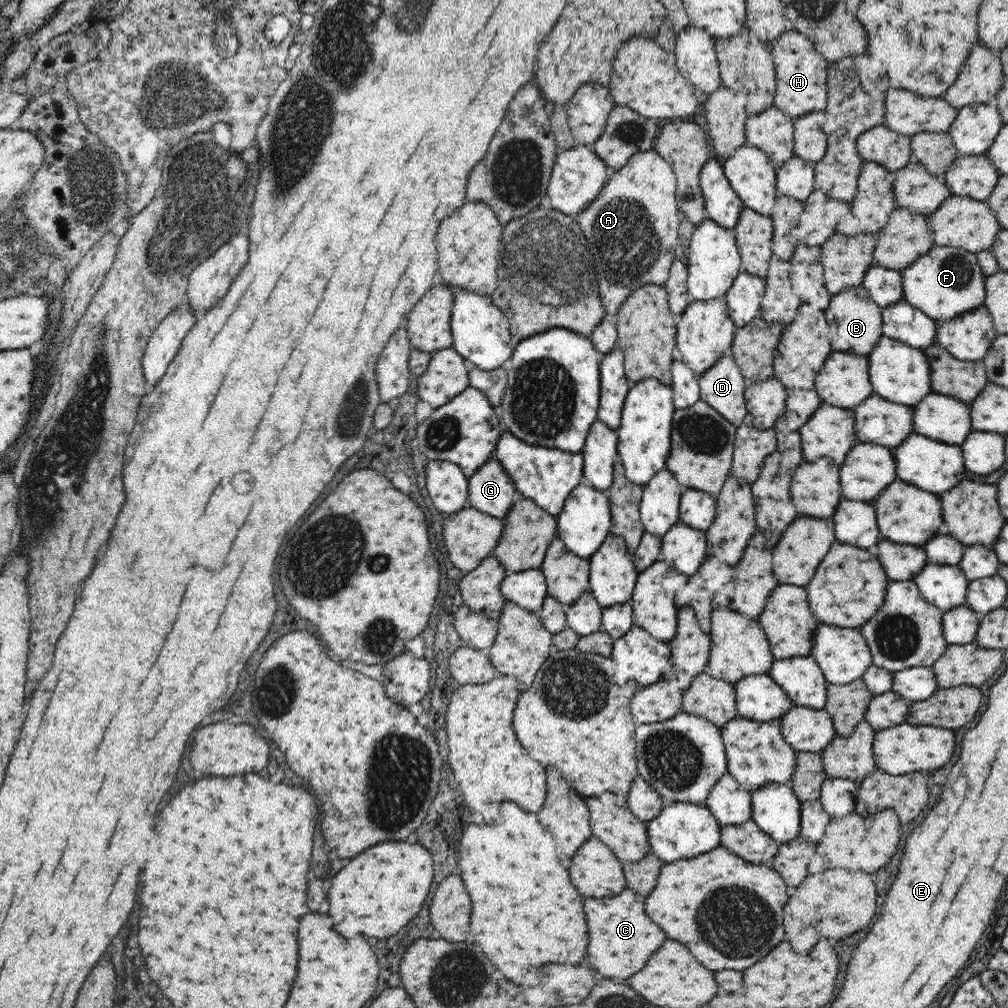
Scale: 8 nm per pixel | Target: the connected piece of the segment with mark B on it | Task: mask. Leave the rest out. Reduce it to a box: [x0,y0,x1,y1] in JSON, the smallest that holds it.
[825,287,883,356]

